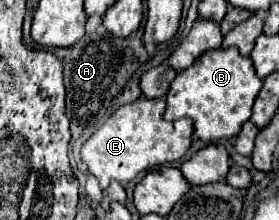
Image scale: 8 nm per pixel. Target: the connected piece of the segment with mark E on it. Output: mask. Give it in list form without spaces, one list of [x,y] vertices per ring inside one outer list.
[[[140,97],[134,103],[126,103],[118,107],[96,133],[82,145],[82,161],[88,165],[88,171],[98,177],[100,187],[106,189],[112,179],[126,183],[134,179],[138,173],[148,167],[164,165],[180,161],[192,143],[192,119],[176,119],[164,121],[162,113],[166,109],[166,101],[160,99],[144,99]]]

